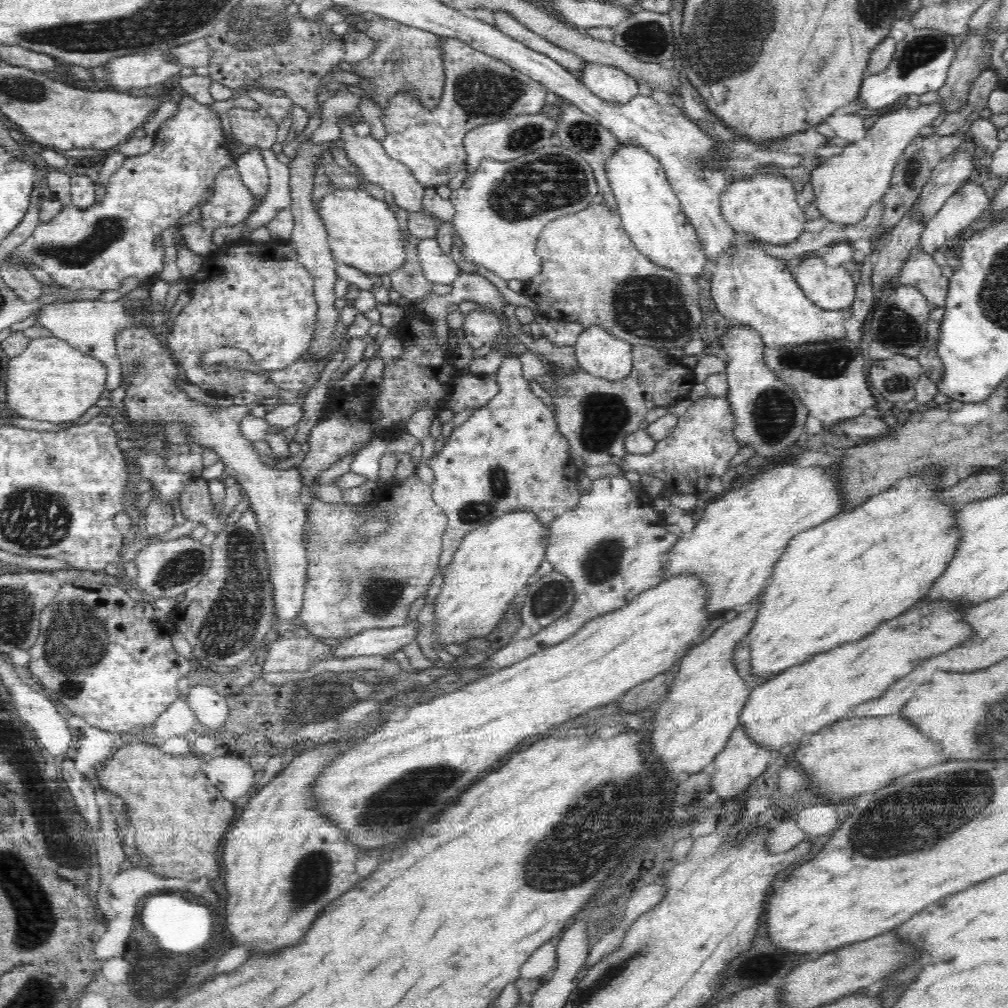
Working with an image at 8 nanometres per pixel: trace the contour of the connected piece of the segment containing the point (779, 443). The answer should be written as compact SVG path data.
M731 325L722 332L716 344L719 345L721 355L727 363L725 372L728 375L728 395L726 398L733 416L733 426L731 427L733 440L736 440L737 444L754 448L762 456L776 456L794 444L800 444L800 448L803 448L804 442L800 442L800 440L804 434L804 420L806 420L809 410L801 404L801 400L792 387L781 381L766 366L762 357L765 347L764 341L761 340L757 332L753 332L750 328L743 328L743 326Z

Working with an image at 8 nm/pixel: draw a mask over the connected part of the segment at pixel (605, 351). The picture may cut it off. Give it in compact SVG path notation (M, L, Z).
M600 325L585 327L573 345L578 364L595 377L622 381L633 369L633 345L612 336Z

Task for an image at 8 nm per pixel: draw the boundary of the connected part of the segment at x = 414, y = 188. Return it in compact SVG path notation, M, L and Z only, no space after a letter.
M348 114L338 116L338 122L336 122L336 124L338 124L342 131L340 141L344 143L344 150L349 160L358 166L361 175L366 181L384 188L386 192L393 193L395 204L401 209L405 209L409 212L424 211L424 213L428 213L428 209L426 209L423 204L423 196L425 195L426 188L422 187L413 178L413 175L406 165L388 157L388 154L384 151L383 145L376 138L372 138L370 135L364 138L358 137L358 134L356 134L354 130L352 117Z

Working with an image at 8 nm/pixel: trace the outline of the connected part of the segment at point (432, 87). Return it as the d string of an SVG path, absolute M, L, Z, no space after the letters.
M375 16L364 33L368 35L369 40L373 40L373 50L365 58L351 62L352 66L348 66L348 70L352 70L352 74L359 77L356 83L356 94L360 94L360 102L368 100L382 102L382 100L390 100L392 96L400 91L406 91L414 99L420 101L420 104L426 110L435 109L442 98L446 80L444 61L441 60L441 50L439 48L441 36L381 16Z

